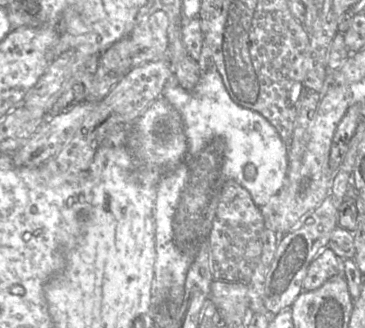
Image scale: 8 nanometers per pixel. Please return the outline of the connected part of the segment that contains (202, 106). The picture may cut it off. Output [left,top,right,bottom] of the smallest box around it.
[152,67,288,307]

